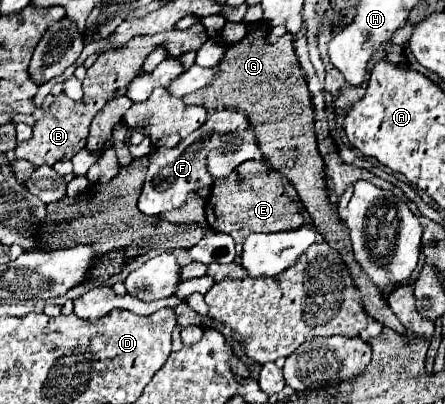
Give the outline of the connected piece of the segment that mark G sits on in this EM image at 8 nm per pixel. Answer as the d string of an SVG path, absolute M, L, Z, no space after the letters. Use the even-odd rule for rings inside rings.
M266 23L250 25L248 33L242 41L226 45L224 59L216 67L216 79L192 95L184 95L182 99L188 105L202 105L206 109L220 109L220 107L236 107L244 111L254 125L268 123L268 137L260 137L260 151L264 159L280 171L298 191L300 201L304 203L306 211L310 213L312 225L316 231L324 237L324 241L334 247L340 257L344 259L346 267L350 269L352 281L356 283L356 289L360 291L364 311L376 319L380 325L394 329L396 333L406 333L402 323L394 317L392 309L388 307L386 299L380 295L380 291L374 287L374 283L364 275L360 265L356 263L352 255L352 245L348 237L348 229L338 217L336 211L332 211L332 205L326 195L326 181L324 181L324 163L316 147L316 133L314 133L314 109L310 101L308 83L304 79L304 69L300 67L292 35L282 35L276 43L268 41L270 27ZM288 167L288 169L286 169Z

